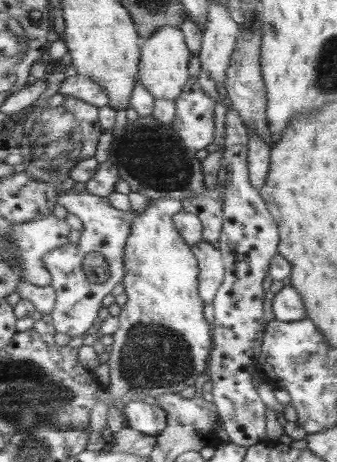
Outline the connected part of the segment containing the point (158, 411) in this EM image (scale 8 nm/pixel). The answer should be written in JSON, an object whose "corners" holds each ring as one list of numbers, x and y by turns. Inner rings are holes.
{"corners":[[134,399,124,409,130,426,142,432,159,435,168,427,169,415,160,405],[159,406,159,407,158,407]]}

